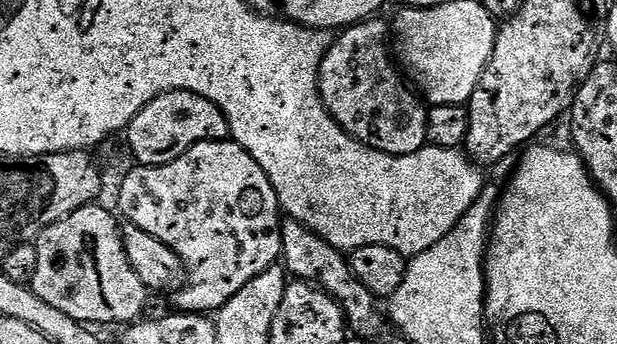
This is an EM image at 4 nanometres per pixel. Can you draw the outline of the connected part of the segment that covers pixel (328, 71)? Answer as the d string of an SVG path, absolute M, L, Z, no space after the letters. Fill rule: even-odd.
M381 18L364 20L361 24L354 24L345 28L333 39L326 58L322 58L320 67L320 97L324 108L358 142L370 146L385 156L405 156L414 154L419 148L425 147L426 118L428 108L425 101L415 91L404 85L405 77L401 69L394 63L393 53L390 51L390 24Z

